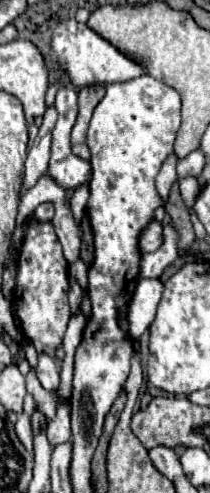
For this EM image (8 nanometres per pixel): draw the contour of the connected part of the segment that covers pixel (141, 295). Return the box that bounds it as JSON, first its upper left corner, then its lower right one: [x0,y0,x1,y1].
[129,280,163,340]

